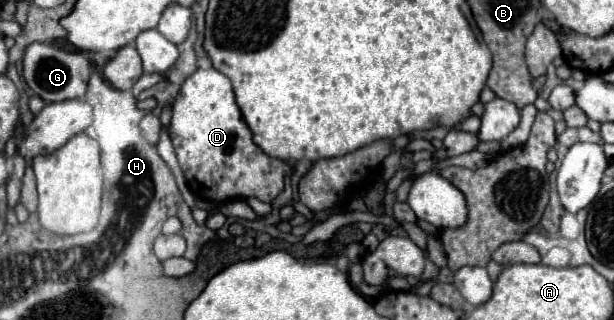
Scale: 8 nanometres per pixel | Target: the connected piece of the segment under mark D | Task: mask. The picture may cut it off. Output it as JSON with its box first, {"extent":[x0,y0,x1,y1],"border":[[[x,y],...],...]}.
{"extent":[168,67,292,203],"border":[[[214,67],[196,69],[184,79],[172,105],[168,133],[186,183],[198,199],[226,203],[256,197],[264,203],[272,203],[284,189],[284,175],[292,173],[292,167],[268,157],[254,145],[252,133],[236,105],[230,79]]]}

